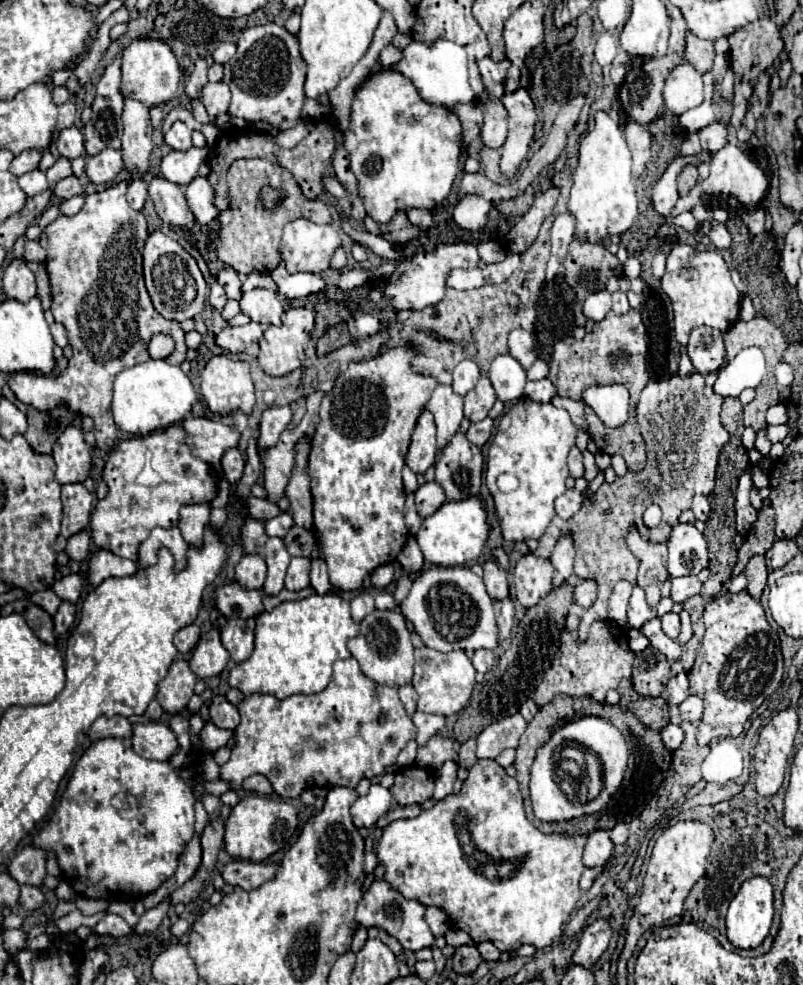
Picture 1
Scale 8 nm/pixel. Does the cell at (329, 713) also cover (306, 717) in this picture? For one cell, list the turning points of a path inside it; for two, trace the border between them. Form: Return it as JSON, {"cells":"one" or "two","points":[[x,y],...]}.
{"cells":"one","points":[[318,718]]}

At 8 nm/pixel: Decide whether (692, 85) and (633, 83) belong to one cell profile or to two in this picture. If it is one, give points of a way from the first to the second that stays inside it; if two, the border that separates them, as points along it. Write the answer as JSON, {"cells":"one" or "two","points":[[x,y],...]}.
{"cells":"two","points":[[666,110],[665,100],[663,97],[663,89],[665,86],[666,78],[668,77],[668,74],[678,64],[681,64],[681,61],[684,58]]}

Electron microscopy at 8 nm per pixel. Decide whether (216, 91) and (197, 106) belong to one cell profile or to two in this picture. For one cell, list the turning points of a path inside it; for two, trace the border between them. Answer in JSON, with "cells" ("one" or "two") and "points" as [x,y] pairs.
{"cells":"two","points":[[199,98],[202,101],[202,104],[204,104],[204,106],[206,107],[207,113],[211,117],[216,118]]}

